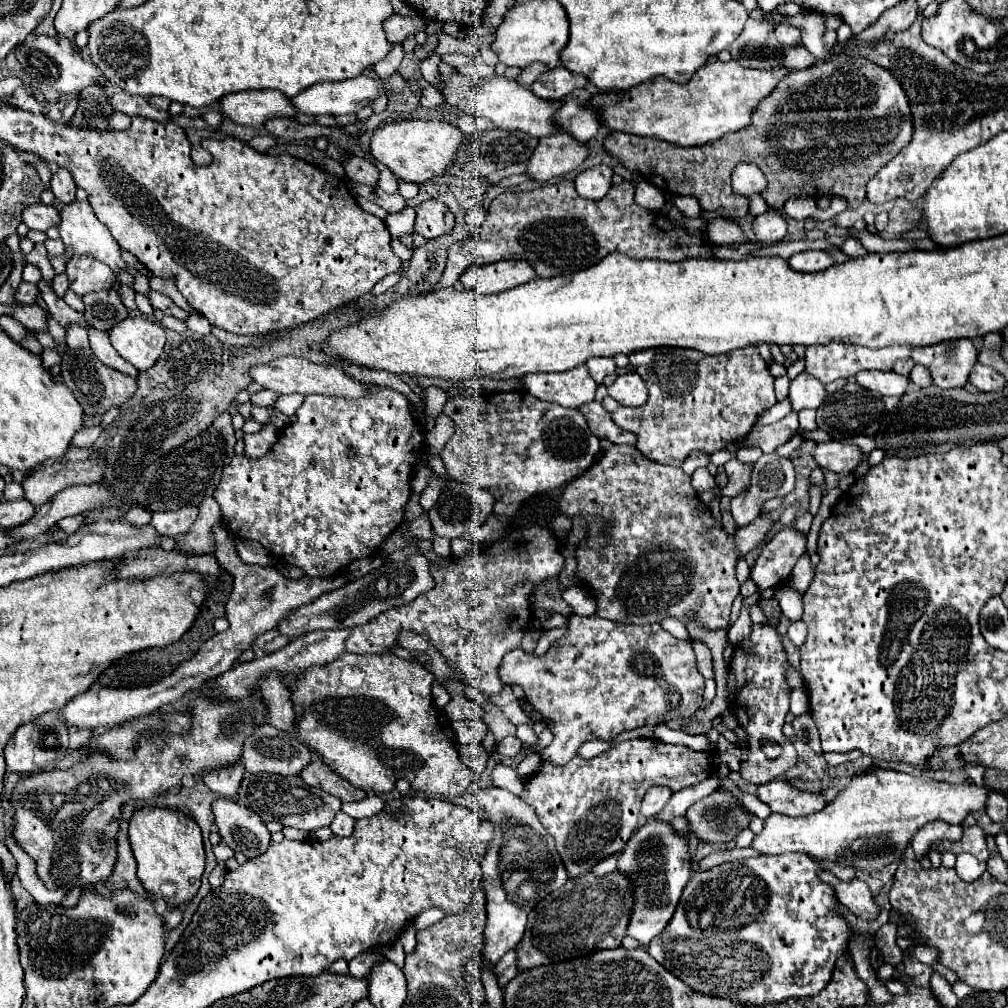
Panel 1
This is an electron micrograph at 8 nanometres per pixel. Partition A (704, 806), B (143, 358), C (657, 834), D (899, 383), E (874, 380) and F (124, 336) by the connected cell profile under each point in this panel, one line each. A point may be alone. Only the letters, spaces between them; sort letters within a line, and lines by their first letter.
A
B F
C
D E

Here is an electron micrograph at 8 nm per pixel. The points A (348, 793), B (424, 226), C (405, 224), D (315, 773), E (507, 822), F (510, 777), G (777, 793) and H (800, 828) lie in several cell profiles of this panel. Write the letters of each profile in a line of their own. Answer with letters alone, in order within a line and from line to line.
A D
B
C
E
F
G
H

